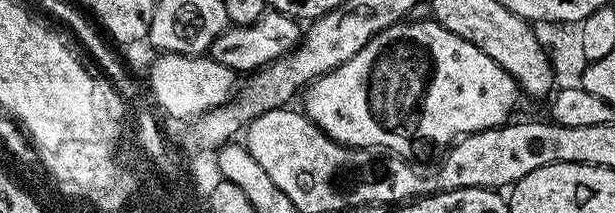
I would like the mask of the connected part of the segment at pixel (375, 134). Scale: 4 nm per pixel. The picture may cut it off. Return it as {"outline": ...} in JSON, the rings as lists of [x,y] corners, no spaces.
{"outline":[[[425,18],[426,20],[414,20],[409,22],[401,22],[388,26],[386,29],[380,30],[375,36],[367,42],[360,50],[356,51],[346,62],[338,68],[330,70],[309,82],[306,92],[306,108],[304,107],[304,115],[317,126],[325,136],[335,140],[338,144],[346,144],[349,148],[365,148],[367,150],[381,150],[386,154],[393,154],[403,158],[426,158],[433,148],[437,150],[445,150],[454,143],[455,140],[471,136],[474,132],[482,132],[485,128],[500,128],[503,124],[511,119],[510,111],[514,108],[514,103],[520,97],[520,89],[518,83],[509,76],[504,69],[496,62],[489,60],[480,49],[472,42],[468,42],[464,38],[460,38],[456,34],[452,34],[444,26],[440,26],[438,21],[433,18]]]}

